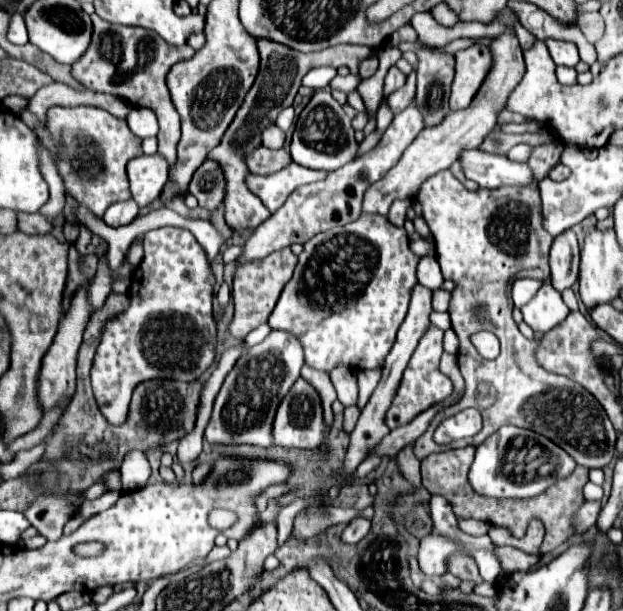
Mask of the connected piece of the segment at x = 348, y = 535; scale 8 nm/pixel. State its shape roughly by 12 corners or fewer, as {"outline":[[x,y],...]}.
{"outline":[[356,519],[342,531],[342,541],[354,545],[368,533],[370,521]]}

